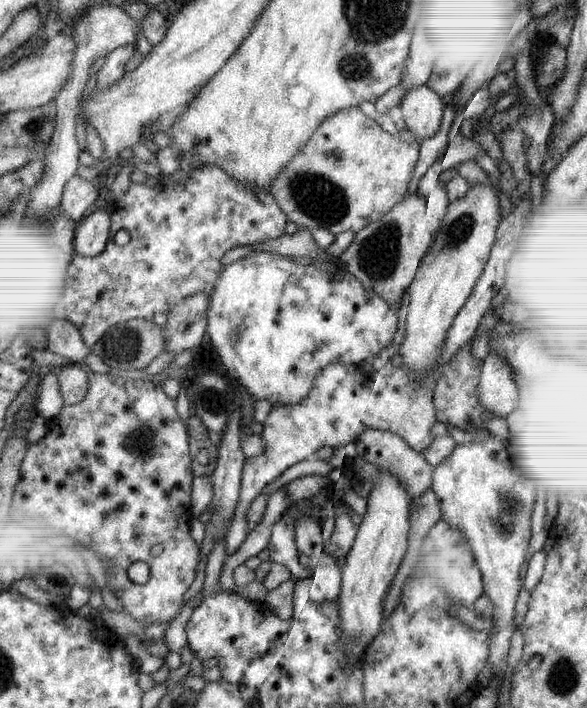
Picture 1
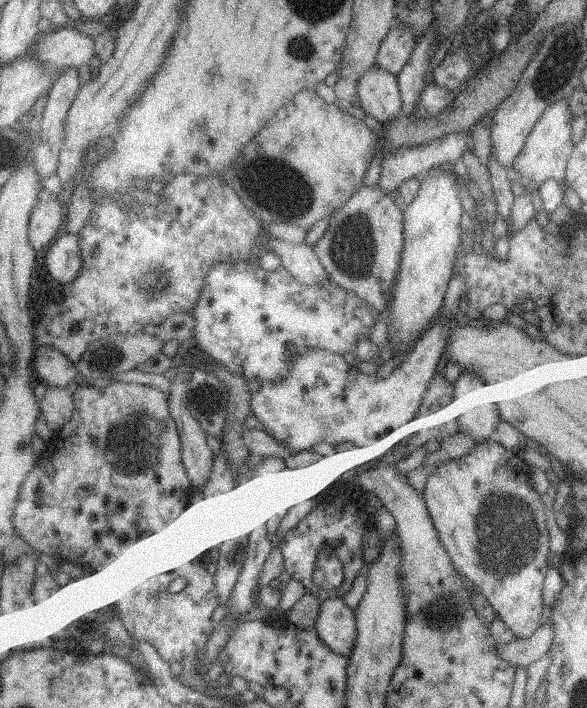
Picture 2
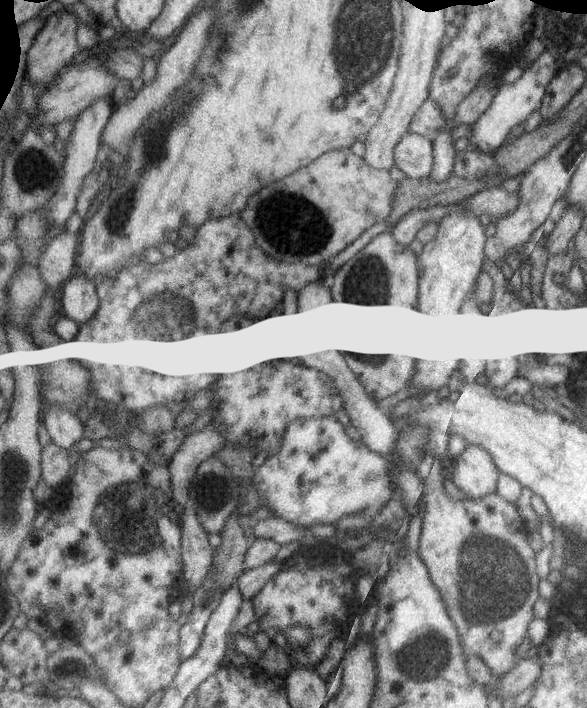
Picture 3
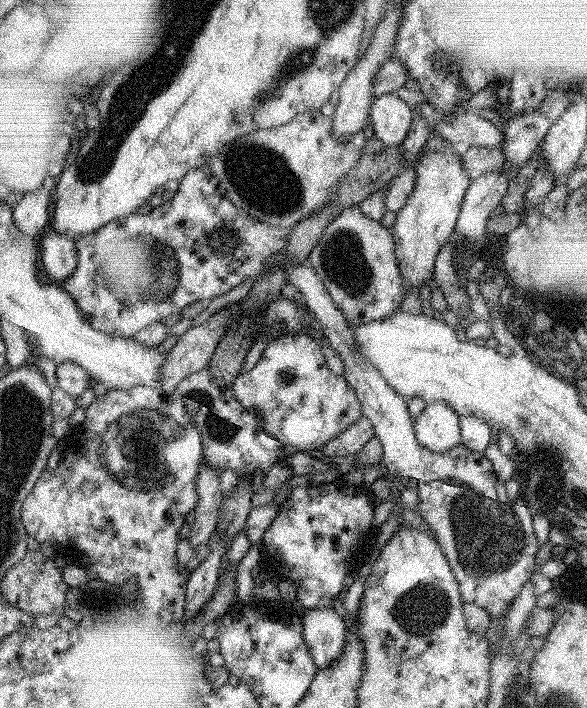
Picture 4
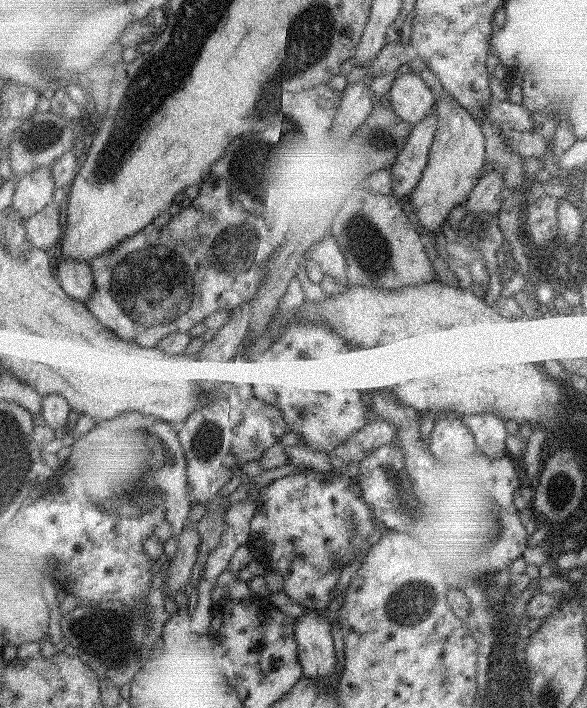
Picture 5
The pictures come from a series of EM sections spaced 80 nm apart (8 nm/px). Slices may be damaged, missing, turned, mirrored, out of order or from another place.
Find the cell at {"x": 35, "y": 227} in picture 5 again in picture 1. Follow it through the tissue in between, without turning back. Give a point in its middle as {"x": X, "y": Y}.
{"x": 81, "y": 195}

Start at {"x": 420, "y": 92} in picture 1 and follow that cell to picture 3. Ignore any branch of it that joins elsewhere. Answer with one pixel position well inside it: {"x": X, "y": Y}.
{"x": 415, "y": 156}

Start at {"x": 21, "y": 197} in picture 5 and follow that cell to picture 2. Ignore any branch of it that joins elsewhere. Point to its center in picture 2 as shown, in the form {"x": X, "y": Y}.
{"x": 62, "y": 97}

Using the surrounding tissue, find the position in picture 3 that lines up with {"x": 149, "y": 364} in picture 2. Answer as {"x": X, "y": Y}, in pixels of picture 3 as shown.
{"x": 154, "y": 441}

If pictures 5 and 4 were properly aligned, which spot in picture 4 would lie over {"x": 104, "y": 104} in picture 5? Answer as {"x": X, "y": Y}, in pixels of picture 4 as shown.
{"x": 91, "y": 107}

